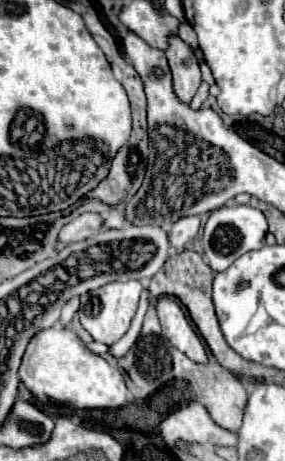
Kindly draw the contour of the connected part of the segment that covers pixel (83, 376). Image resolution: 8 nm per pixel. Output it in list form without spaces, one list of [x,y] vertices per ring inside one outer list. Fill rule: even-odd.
[[[48,328],[30,340],[22,358],[20,380],[36,398],[46,396],[74,410],[120,408],[128,402],[120,370],[110,366],[102,356],[92,354],[68,328]]]

